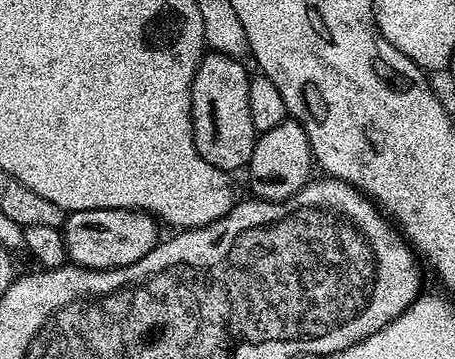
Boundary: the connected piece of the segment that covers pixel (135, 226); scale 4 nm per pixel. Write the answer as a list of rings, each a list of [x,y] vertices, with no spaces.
[[[72,210],[61,227],[68,259],[87,270],[112,270],[137,264],[161,241],[160,223],[143,210]]]

